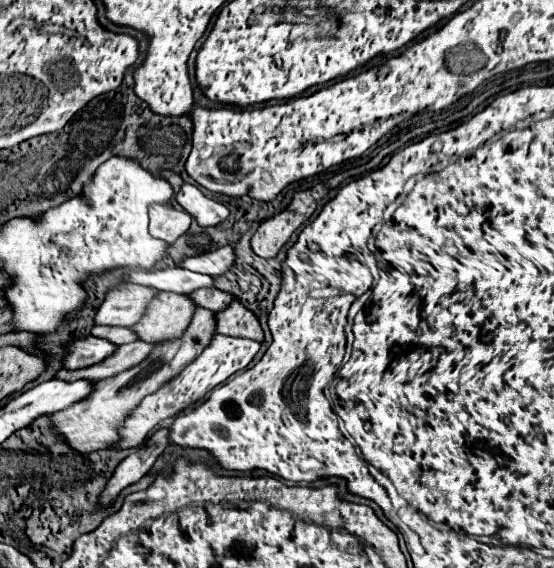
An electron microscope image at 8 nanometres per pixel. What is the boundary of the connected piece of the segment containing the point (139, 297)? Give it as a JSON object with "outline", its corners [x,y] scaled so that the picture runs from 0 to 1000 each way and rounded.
{"outline":[[[213,504],[191,518],[191,528],[177,542],[170,567],[191,574],[238,574],[260,556],[282,518],[289,518],[289,511],[274,511],[271,504]]]}

